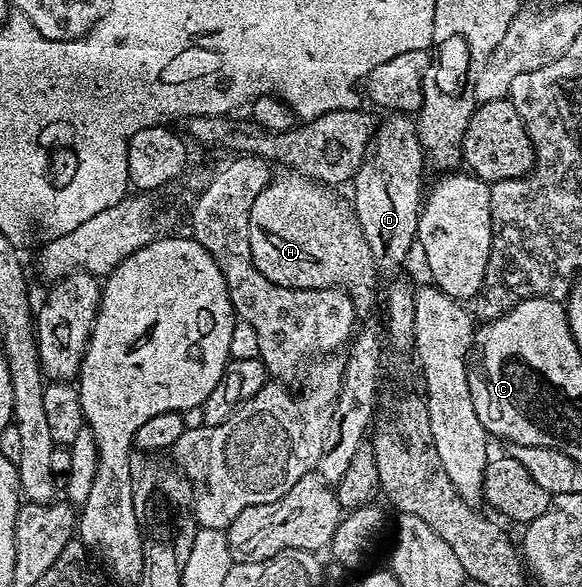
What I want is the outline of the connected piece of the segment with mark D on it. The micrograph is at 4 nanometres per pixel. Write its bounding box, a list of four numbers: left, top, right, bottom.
[352,113,427,279]

